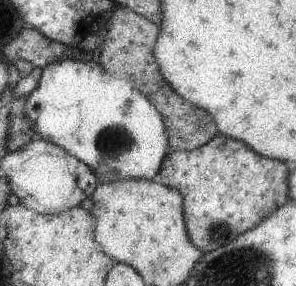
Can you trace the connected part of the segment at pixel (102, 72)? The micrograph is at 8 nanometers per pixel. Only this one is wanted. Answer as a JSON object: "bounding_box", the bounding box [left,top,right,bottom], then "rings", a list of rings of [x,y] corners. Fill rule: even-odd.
{"bounding_box":[25,59,170,183],"rings":[[[65,59],[47,65],[42,80],[25,99],[25,117],[31,121],[36,137],[54,142],[74,154],[97,175],[99,183],[118,183],[123,180],[153,180],[163,169],[170,152],[168,131],[162,113],[129,78],[108,72],[99,62]]]}

